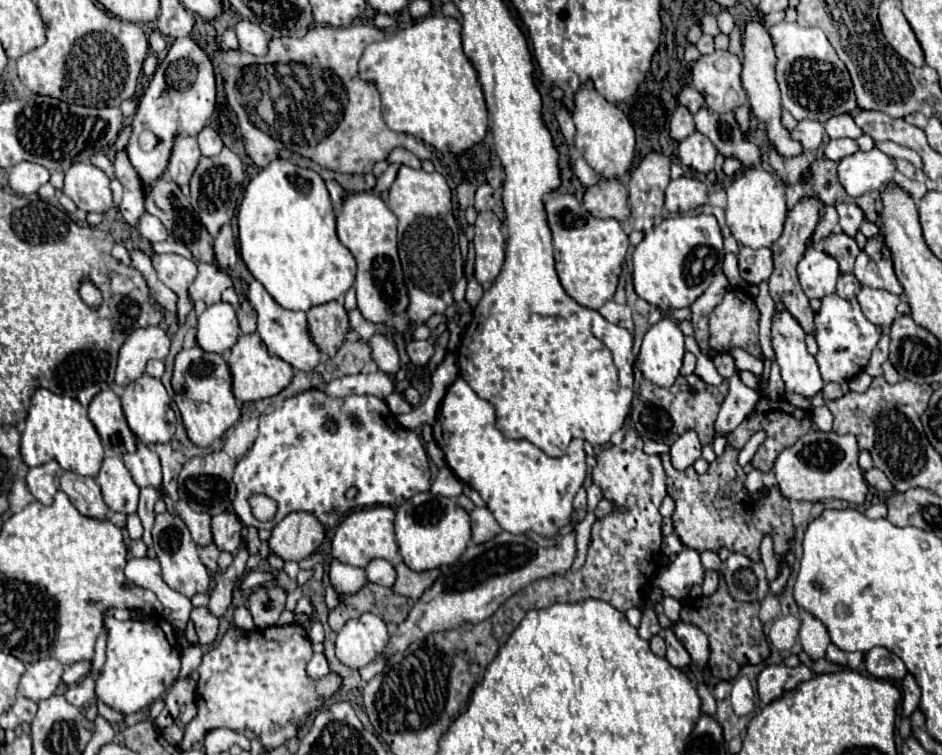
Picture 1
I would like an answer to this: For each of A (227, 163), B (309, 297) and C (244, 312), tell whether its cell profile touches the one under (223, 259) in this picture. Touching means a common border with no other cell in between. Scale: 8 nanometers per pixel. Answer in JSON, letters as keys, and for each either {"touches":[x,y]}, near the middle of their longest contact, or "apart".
{"A":{"touches":[220,229]},"B":{"touches":[237,248]},"C":"apart"}

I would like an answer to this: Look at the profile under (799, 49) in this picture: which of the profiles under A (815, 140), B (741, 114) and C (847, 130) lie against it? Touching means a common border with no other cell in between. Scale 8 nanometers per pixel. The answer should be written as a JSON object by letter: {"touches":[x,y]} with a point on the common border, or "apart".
{"A":{"touches":[811,120]},"B":"apart","C":{"touches":[838,114]}}

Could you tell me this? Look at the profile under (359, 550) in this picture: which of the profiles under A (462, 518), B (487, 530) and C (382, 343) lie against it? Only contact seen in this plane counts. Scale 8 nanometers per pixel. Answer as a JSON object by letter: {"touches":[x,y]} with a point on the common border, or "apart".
{"A":{"touches":[395,534]},"B":"apart","C":"apart"}

